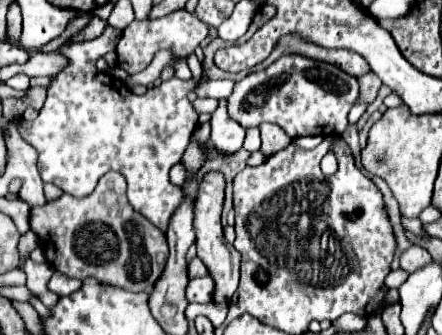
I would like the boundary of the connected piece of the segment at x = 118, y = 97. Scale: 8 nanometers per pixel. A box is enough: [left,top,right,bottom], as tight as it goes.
[18,25,235,231]

